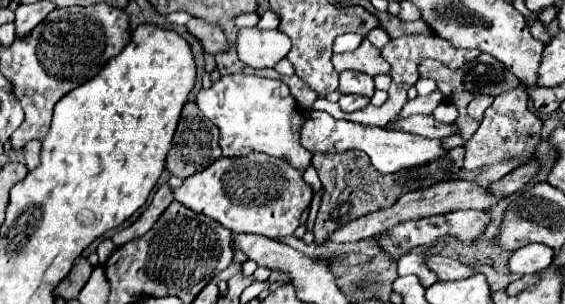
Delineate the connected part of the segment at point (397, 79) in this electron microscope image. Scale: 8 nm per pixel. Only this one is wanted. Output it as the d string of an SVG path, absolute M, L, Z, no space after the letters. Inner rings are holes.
M412 34L412 36L402 36L402 38L396 38L392 42L388 42L384 48L382 48L382 58L392 66L390 70L390 76L392 76L392 84L388 88L388 100L380 106L380 108L374 108L374 106L366 106L364 110L358 110L358 112L352 112L352 114L346 114L340 110L338 104L332 104L328 102L326 98L318 98L314 102L314 110L324 110L328 114L332 114L334 118L344 118L344 120L352 120L352 122L362 122L364 126L386 126L388 122L392 122L400 108L406 104L406 92L410 86L416 84L418 80L418 64L426 58L434 58L438 62L442 62L444 66L448 66L450 70L458 70L460 66L464 66L466 62L474 60L476 56L480 54L480 50L464 50L464 48L454 48L450 42L438 38L438 36L424 36L424 34Z

